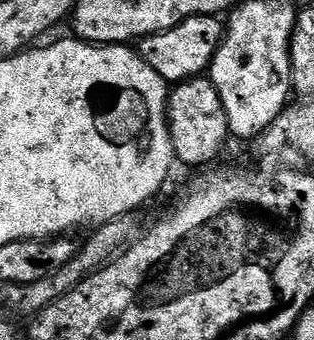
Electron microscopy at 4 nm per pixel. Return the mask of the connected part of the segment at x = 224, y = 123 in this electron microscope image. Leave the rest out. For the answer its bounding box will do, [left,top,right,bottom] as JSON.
[166,78,231,168]

